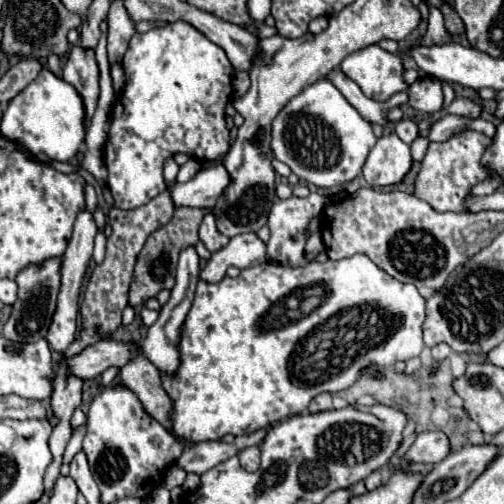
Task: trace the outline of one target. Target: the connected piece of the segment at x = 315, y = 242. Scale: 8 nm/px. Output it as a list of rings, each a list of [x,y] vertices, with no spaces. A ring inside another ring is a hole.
[[[313,232],[313,234],[309,234],[307,248],[305,248],[307,258],[315,258],[319,250],[323,250],[323,238],[321,238],[321,234],[319,234],[319,232]]]

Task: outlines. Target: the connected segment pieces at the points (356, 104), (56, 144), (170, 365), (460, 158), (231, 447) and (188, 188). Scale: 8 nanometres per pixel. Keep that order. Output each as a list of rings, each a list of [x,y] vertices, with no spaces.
[[[331,72],[329,74],[329,80],[343,92],[343,96],[347,98],[347,102],[369,122],[369,124],[379,124],[379,126],[387,126],[389,120],[387,120],[387,112],[395,106],[401,106],[401,104],[407,104],[407,92],[397,92],[395,96],[391,96],[387,102],[377,102],[377,100],[371,100],[367,98],[361,88],[349,80],[343,72]]]
[[[47,68],[39,72],[39,76],[19,92],[11,104],[7,106],[1,122],[1,136],[7,140],[15,140],[23,152],[29,152],[37,160],[61,160],[67,162],[79,150],[85,140],[83,126],[83,102],[77,90],[67,84],[63,78],[51,74]]]
[[[193,246],[181,250],[181,256],[179,256],[179,266],[177,266],[177,276],[175,276],[175,286],[171,290],[171,298],[169,302],[161,308],[159,312],[159,318],[153,326],[149,326],[147,330],[147,338],[143,340],[141,344],[141,352],[157,366],[157,370],[161,372],[169,372],[173,374],[179,366],[179,352],[177,352],[177,344],[179,344],[179,328],[191,308],[191,302],[193,302],[193,296],[195,296],[195,286],[199,282],[199,256],[195,252]]]
[[[461,132],[447,142],[431,142],[415,180],[415,196],[439,212],[465,212],[465,196],[477,182],[487,178],[485,168],[481,168],[481,154],[489,142],[491,138],[479,132]]]
[[[267,428],[257,430],[249,436],[237,436],[233,444],[225,444],[225,442],[197,442],[191,448],[183,450],[183,454],[179,456],[179,460],[175,462],[177,468],[183,468],[187,474],[195,472],[195,474],[203,474],[209,468],[221,464],[223,460],[235,456],[239,450],[247,448],[247,446],[255,446],[263,440]]]
[[[213,164],[209,168],[199,170],[185,184],[171,184],[169,196],[175,208],[213,208],[223,188],[229,184],[229,174],[223,164]]]

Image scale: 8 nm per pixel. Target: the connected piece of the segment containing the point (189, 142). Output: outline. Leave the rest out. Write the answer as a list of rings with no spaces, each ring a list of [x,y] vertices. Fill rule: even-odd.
[[[175,22],[175,24],[167,24],[163,28],[153,28],[145,34],[135,34],[129,42],[129,50],[123,56],[123,70],[125,70],[125,88],[123,88],[121,96],[117,98],[117,102],[113,106],[111,128],[109,128],[109,136],[107,136],[107,144],[105,144],[105,166],[109,170],[109,190],[115,198],[115,206],[123,208],[123,210],[131,210],[131,208],[139,208],[139,206],[147,204],[151,198],[159,196],[167,188],[167,184],[163,182],[163,162],[165,162],[165,158],[171,158],[177,152],[181,152],[181,154],[187,154],[187,156],[191,156],[199,162],[213,162],[217,158],[223,158],[229,152],[231,138],[229,138],[229,128],[227,128],[227,122],[225,122],[225,106],[231,100],[233,68],[231,68],[231,64],[227,68],[227,56],[225,56],[223,48],[219,48],[217,44],[207,40],[201,32],[197,32],[187,22]]]

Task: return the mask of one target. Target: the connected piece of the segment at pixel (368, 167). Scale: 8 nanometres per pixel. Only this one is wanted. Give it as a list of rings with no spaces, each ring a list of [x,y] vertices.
[[[387,132],[369,152],[369,158],[363,166],[363,176],[373,188],[393,186],[403,182],[405,174],[411,170],[411,164],[413,158],[409,144],[401,142],[395,132]]]

